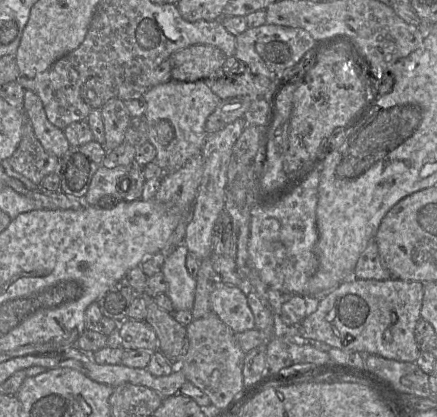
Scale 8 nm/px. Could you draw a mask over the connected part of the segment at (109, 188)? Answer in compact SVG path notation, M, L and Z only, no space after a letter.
M106 163L92 177L83 202L85 205L97 206L99 199L106 195L113 196L119 201L125 200L125 194L119 190L118 184L120 179L127 178L129 178L129 167Z

